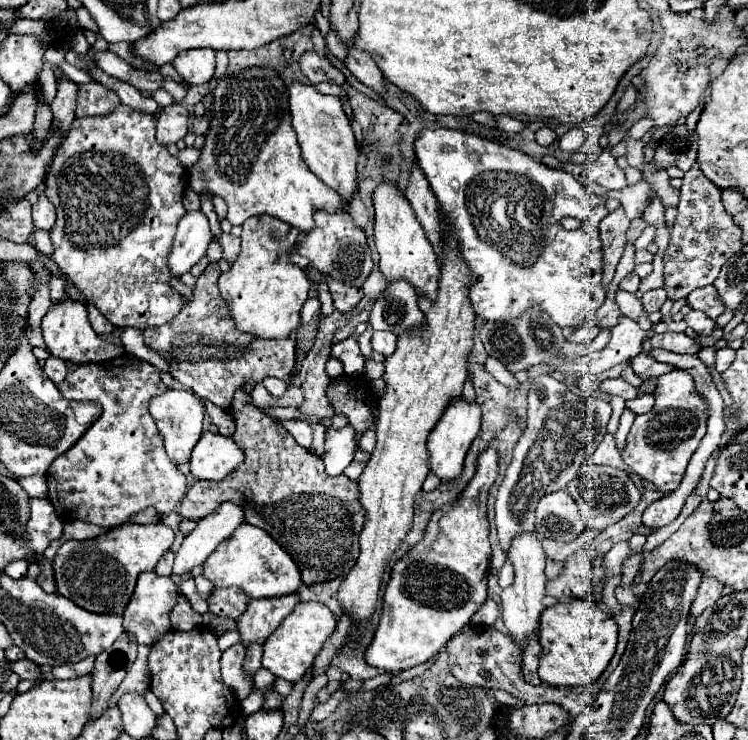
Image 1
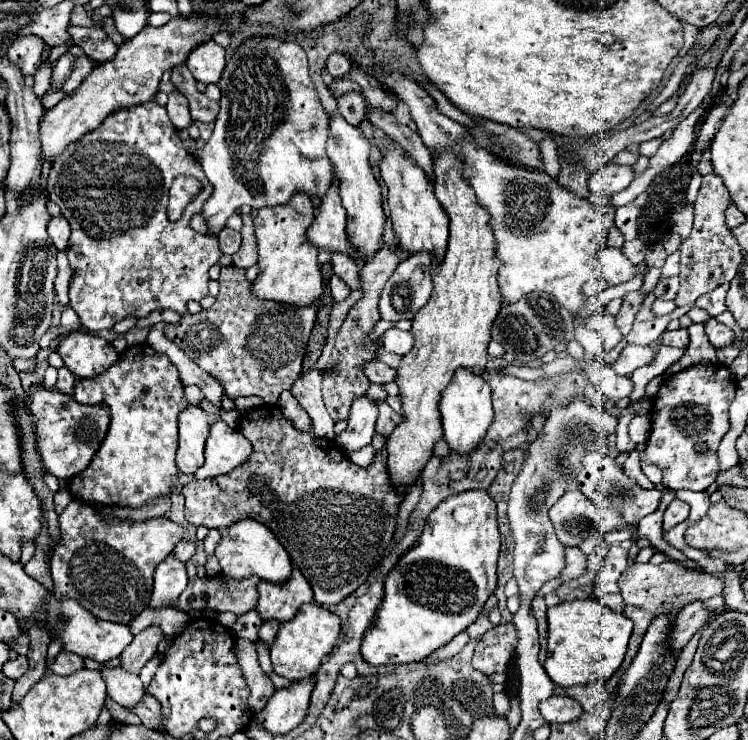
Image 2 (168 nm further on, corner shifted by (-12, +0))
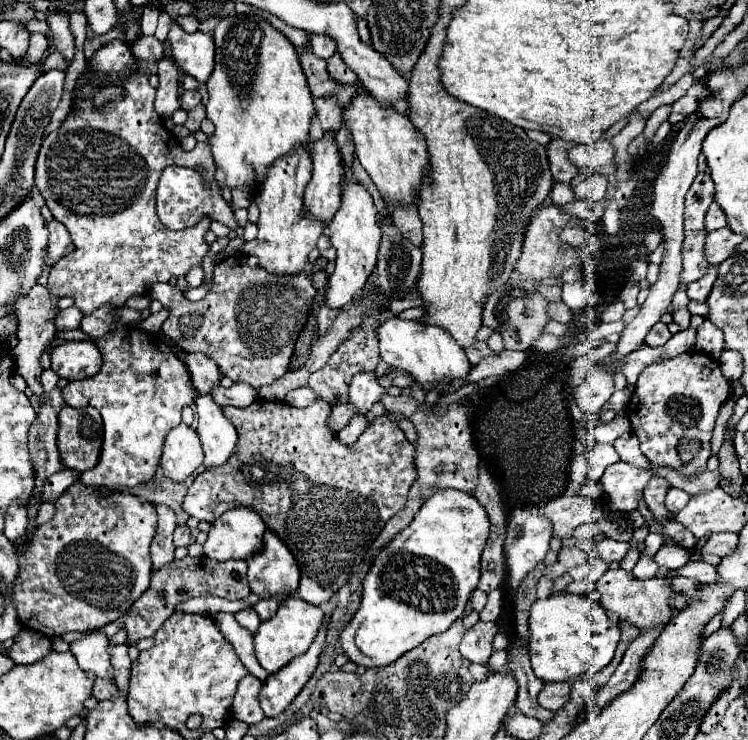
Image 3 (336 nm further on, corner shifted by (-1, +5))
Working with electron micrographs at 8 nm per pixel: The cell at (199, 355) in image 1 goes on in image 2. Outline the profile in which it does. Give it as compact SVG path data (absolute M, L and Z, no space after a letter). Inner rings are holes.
M234 265L222 267L218 283L220 283L220 295L210 309L204 309L196 315L184 313L184 317L178 323L166 325L164 335L172 339L186 355L190 355L198 367L202 367L212 377L216 377L222 383L224 393L228 397L236 399L236 397L256 395L264 399L267 404L275 404L280 393L290 389L292 383L302 373L302 359L310 331L316 321L318 307L316 305L296 307L288 303L264 301L252 293L252 283L246 279L246 271Z

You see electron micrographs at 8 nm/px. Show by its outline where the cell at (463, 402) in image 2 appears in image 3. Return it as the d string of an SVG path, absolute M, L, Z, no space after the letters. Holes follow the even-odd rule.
M389 318L385 320L379 330L379 352L381 358L391 364L393 368L409 372L419 384L429 386L433 382L441 382L445 378L465 380L471 372L471 364L459 344L441 328L437 326L421 326L417 320L401 320Z

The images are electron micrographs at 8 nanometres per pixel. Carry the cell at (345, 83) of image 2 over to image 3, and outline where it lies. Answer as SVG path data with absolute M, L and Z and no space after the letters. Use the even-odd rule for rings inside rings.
M307 50L301 56L301 66L307 76L313 98L335 98L341 108L347 108L353 96L359 92L359 84L343 84L333 80L331 74L327 72L325 62L313 56L311 50Z

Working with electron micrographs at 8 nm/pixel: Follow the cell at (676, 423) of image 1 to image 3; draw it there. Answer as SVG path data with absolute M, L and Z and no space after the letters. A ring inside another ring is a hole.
M691 350L667 362L651 364L645 372L641 372L627 408L627 418L631 420L633 432L641 442L641 452L649 458L649 462L667 466L681 476L701 474L711 456L709 440L715 428L717 412L729 394L731 386L727 378L721 374L719 364L707 354ZM681 438L697 438L703 444L699 456L689 464L681 462L677 454L677 444Z

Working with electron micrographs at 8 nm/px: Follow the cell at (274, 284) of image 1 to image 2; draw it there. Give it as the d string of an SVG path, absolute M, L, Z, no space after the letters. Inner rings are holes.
M296 193L284 205L260 209L254 219L254 231L258 239L258 265L260 275L254 281L254 291L262 299L310 305L322 295L322 273L318 265L318 249L308 243L306 229L314 217L314 203L306 193Z

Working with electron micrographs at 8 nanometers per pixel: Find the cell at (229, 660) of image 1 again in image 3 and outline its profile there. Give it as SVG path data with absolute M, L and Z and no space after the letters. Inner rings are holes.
M245 676L239 686L237 686L237 694L233 700L233 716L237 720L243 720L247 724L257 724L265 718L263 710L259 708L259 690L261 690L261 680L257 680L255 676Z

